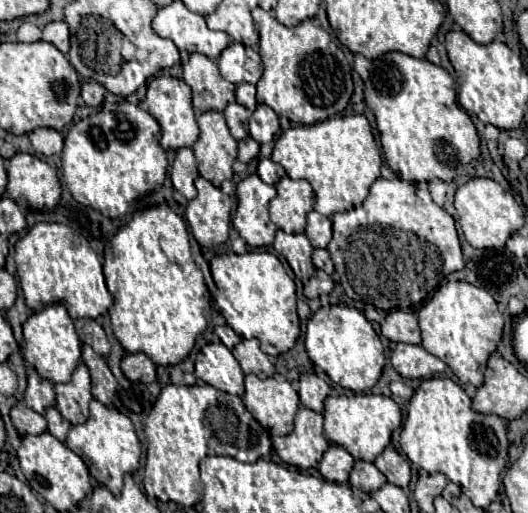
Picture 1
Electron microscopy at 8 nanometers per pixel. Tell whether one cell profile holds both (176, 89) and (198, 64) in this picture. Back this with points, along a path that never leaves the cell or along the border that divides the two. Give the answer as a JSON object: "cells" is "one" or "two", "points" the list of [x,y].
{"cells":"two","points":[[182,78],[183,81],[185,81],[185,83],[189,85],[189,87],[191,88],[192,104],[194,110],[196,111],[196,114]]}

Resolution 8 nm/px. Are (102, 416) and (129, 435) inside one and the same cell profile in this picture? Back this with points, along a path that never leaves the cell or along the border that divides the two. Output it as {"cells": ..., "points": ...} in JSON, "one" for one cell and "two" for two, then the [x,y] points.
{"cells":"one","points":[[112,421],[118,433]]}

